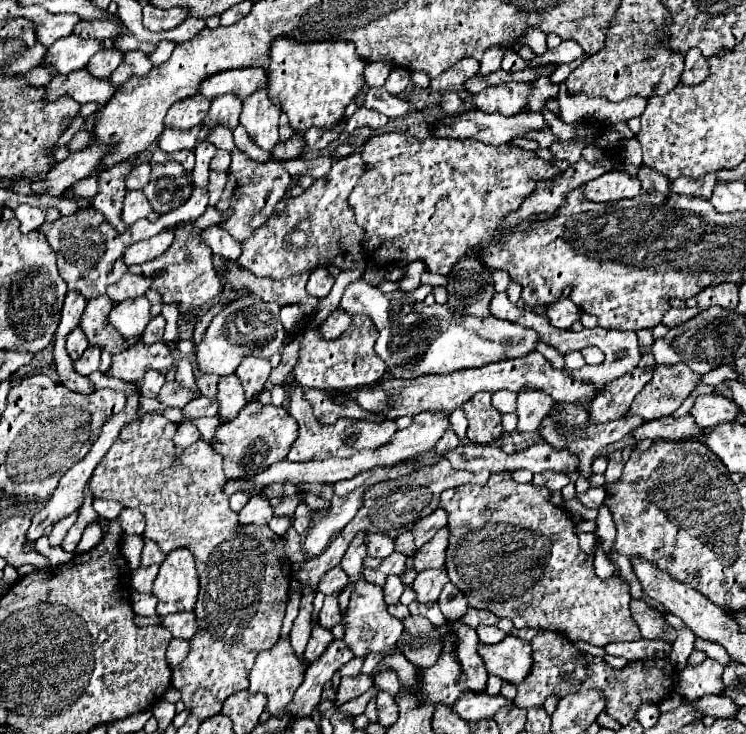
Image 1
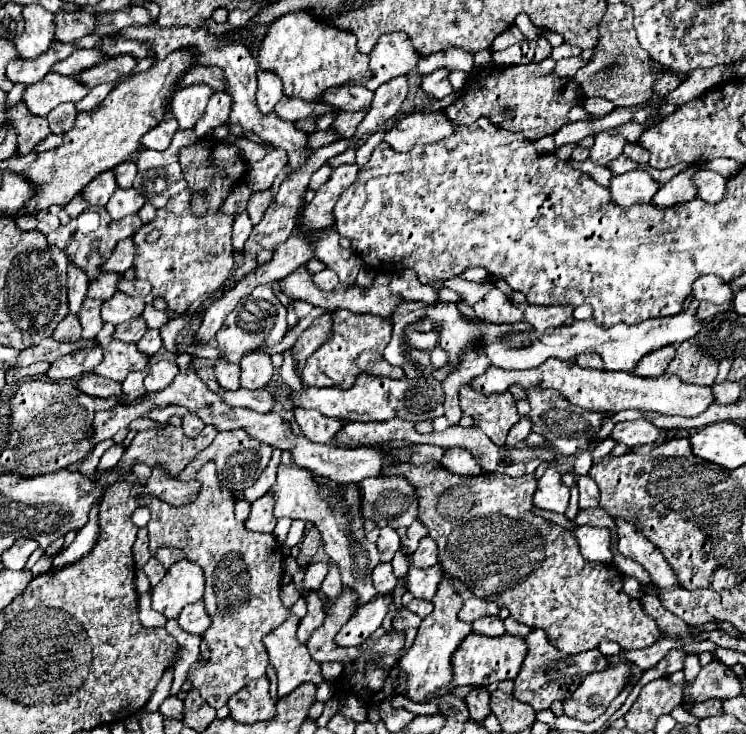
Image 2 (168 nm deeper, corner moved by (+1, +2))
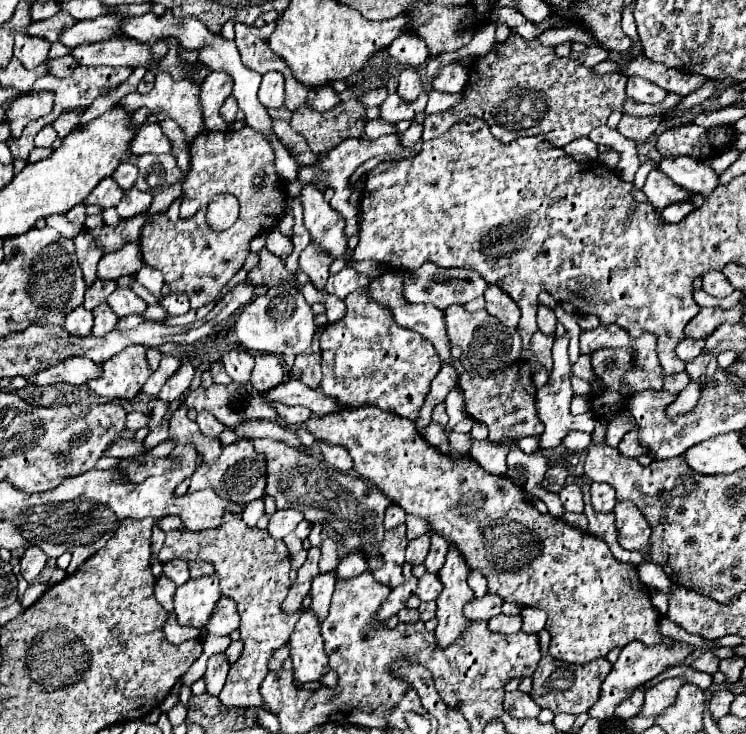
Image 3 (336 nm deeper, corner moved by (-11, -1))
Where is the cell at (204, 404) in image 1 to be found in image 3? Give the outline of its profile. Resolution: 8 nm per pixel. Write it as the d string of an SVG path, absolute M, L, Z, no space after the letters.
M272 403L272 407L288 423L302 423L302 421L312 417L312 411L308 411L306 407L288 407L288 405L282 405L282 403Z

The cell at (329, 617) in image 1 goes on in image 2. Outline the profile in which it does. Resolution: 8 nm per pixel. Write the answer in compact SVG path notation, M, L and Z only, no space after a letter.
M330 564L330 572L328 572L328 576L324 578L324 584L322 584L322 588L320 588L328 598L332 598L332 600L336 600L336 596L340 596L340 592L342 592L342 582L340 582L340 572L338 572L338 568L334 566L334 564Z

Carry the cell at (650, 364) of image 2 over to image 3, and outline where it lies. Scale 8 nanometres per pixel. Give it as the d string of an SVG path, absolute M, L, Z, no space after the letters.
M684 339L678 343L676 347L676 355L682 359L682 361L690 361L694 359L696 355L700 355L700 351L704 349L704 343L706 339Z

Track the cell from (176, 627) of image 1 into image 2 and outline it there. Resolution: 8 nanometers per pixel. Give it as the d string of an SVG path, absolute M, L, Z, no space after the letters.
M202 602L186 606L176 620L178 620L180 628L190 634L202 634L210 626L210 618L208 618L208 612Z

